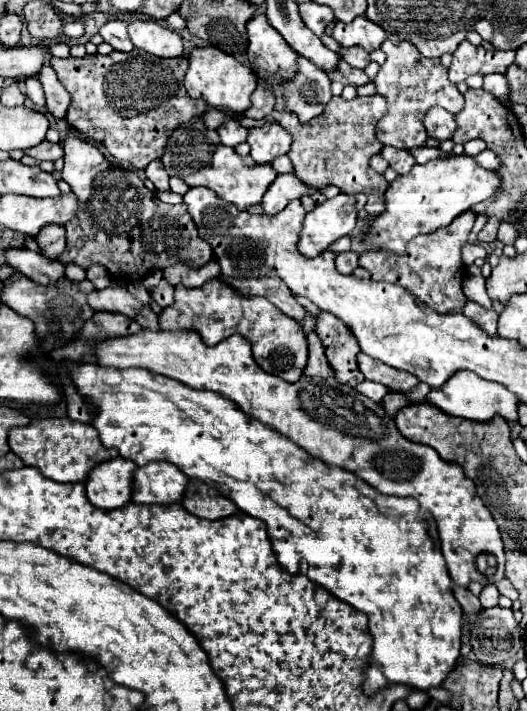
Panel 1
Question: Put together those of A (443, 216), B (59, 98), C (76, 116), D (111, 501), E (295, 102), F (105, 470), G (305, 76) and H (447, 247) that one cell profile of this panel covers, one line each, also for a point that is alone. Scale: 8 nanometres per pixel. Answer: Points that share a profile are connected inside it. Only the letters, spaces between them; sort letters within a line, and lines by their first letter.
A
B
C
D F
E G
H

